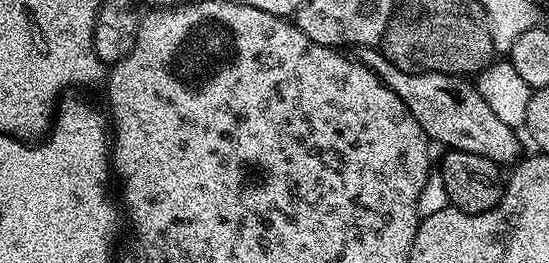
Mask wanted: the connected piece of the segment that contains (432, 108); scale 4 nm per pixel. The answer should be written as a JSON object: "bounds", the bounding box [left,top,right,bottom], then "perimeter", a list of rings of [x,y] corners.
{"bounds":[356,47,523,164],"perimeter":[[[359,47],[356,58],[400,97],[412,112],[412,116],[416,116],[416,124],[420,124],[431,143],[439,142],[446,150],[472,152],[499,164],[514,164],[519,161],[523,153],[522,146],[518,143],[519,131],[511,123],[497,116],[469,79],[461,75],[434,71],[398,69],[377,47]]]}

